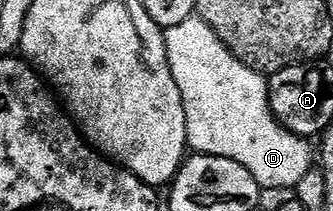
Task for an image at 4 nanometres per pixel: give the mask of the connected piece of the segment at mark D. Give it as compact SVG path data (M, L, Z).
M193 17L182 21L182 25L167 28L164 31L164 44L170 73L182 93L186 109L188 145L193 152L226 157L242 165L264 189L268 187L294 189L298 181L308 171L313 170L314 151L313 148L312 151L308 148L309 140L281 127L268 108L268 79L238 62L228 52L224 42L206 25L206 21Z

